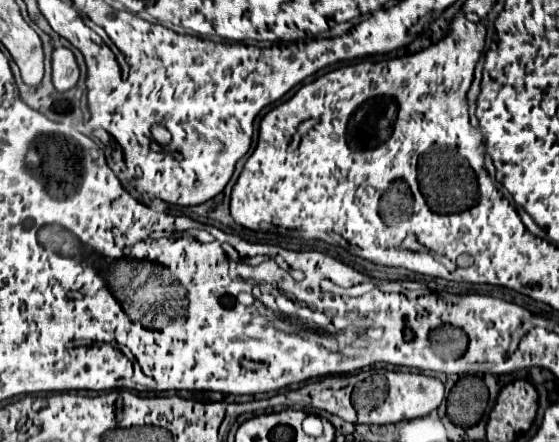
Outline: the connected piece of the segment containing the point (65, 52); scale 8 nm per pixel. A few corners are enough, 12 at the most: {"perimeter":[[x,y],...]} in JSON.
{"perimeter":[[66,47],[52,51],[52,83],[56,91],[76,85],[80,69]]}

